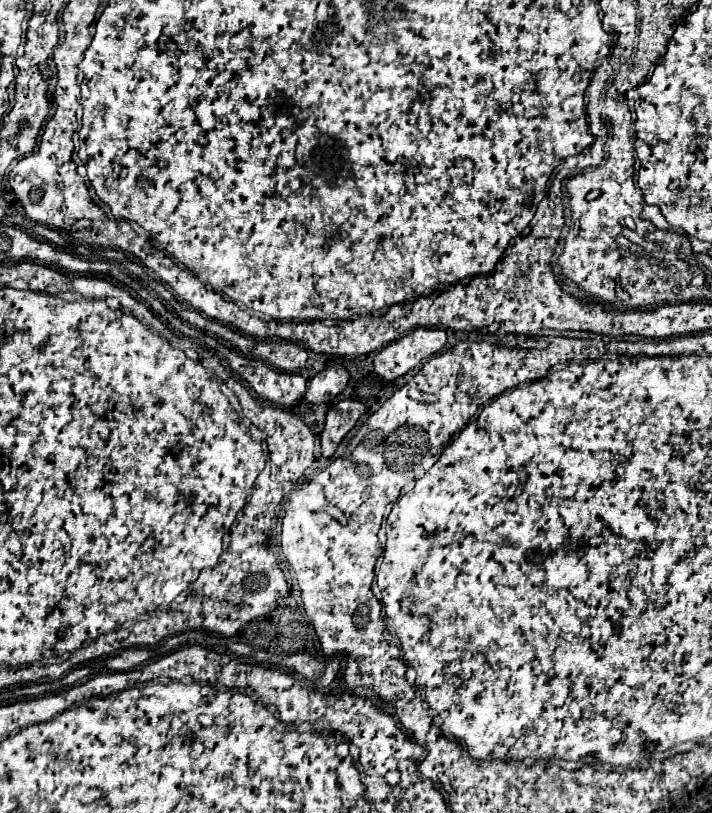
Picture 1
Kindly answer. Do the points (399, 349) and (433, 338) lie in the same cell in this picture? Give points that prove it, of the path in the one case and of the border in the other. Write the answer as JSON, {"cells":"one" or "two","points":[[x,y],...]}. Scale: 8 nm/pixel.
{"cells":"one","points":[[416,348]]}

